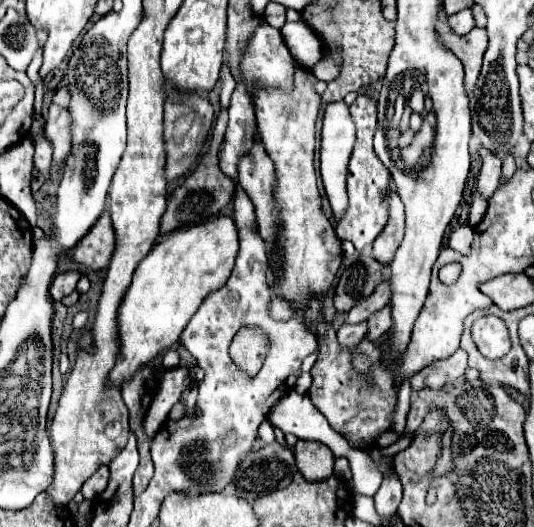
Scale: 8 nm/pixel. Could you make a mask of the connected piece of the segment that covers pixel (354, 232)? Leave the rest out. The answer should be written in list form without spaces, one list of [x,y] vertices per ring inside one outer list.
[[[358,94],[356,102],[350,106],[352,120],[358,128],[356,134],[356,146],[350,158],[350,168],[348,168],[348,198],[350,198],[350,208],[348,214],[336,224],[336,234],[340,240],[348,240],[354,244],[354,248],[360,252],[364,246],[372,244],[376,236],[384,230],[388,222],[388,192],[390,192],[390,172],[386,166],[378,160],[378,156],[372,150],[372,138],[376,130],[376,100]]]

